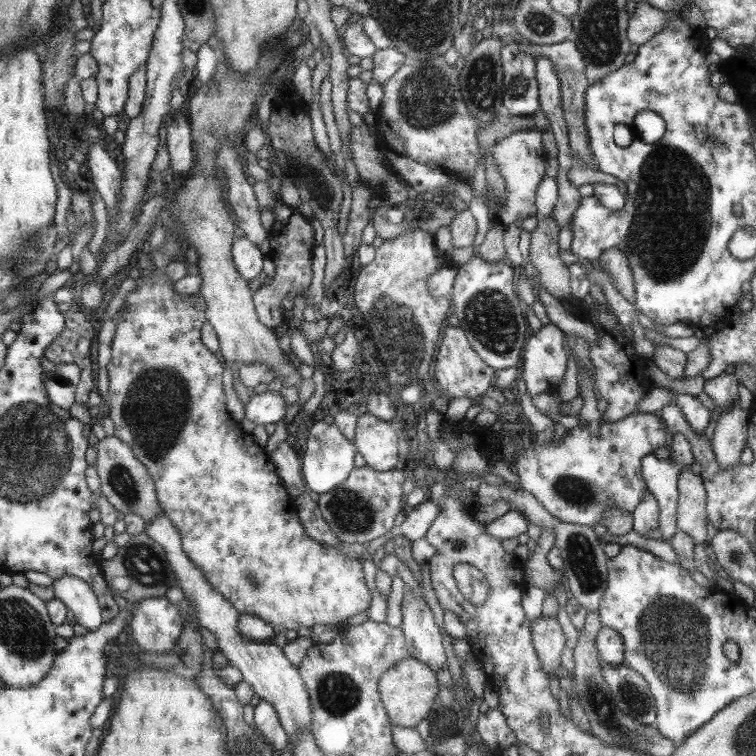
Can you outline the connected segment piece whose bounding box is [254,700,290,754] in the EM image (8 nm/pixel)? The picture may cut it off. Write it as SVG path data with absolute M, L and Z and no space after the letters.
M261 700L255 706L254 728L256 728L268 741L268 743L281 753L290 746L287 732L284 731L283 724L279 722L279 713L270 702Z

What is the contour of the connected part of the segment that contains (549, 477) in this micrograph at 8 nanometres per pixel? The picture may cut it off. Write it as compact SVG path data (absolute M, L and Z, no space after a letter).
M630 414L618 422L600 422L598 434L592 434L588 426L575 426L568 431L562 442L544 443L529 447L518 454L513 462L513 470L520 477L520 488L530 491L540 504L554 517L563 523L591 526L600 524L608 513L610 505L634 514L640 501L647 496L649 487L643 477L643 458L655 452L662 445L669 445L670 432L660 414Z

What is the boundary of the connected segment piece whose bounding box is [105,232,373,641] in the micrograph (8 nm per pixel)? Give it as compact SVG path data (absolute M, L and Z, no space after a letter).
M170 232L170 236L165 239L165 242L156 248L150 249L150 262L152 265L149 271L145 273L139 272L142 277L142 284L140 284L134 291L128 292L126 301L126 313L120 315L120 321L116 325L116 333L112 339L112 358L108 366L105 366L108 371L109 383L108 393L110 394L110 401L107 401L109 417L115 424L115 436L118 437L124 444L127 444L134 456L146 466L152 476L157 492L157 499L161 510L171 518L172 525L182 535L183 549L186 551L188 558L192 559L197 567L205 575L207 575L208 583L215 587L216 591L224 596L227 602L239 611L240 614L254 614L263 620L266 620L275 631L275 640L281 641L284 633L288 630L298 631L299 628L313 627L316 624L320 625L340 625L346 623L350 616L356 616L360 612L365 612L372 602L373 596L370 596L370 590L364 582L364 572L362 572L362 564L360 559L352 559L344 553L338 551L337 548L326 546L316 540L312 540L298 518L296 506L290 500L290 494L286 492L282 480L276 476L276 468L270 462L268 464L268 456L266 452L260 448L260 444L254 442L252 436L244 436L242 434L241 424L238 421L232 420L228 410L226 410L226 396L222 390L222 372L224 366L222 362L210 352L210 348L200 340L200 328L207 324L207 301L200 292L195 295L180 295L174 291L174 282L168 279L168 276L162 268L178 262L180 260L180 236L178 233Z

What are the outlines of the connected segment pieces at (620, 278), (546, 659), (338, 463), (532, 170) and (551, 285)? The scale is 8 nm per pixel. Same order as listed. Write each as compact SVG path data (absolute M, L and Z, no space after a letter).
M612 247L597 262L608 272L610 277L614 278L614 282L616 282L615 288L620 294L634 305L636 302L634 274L623 251Z
M556 617L538 618L531 622L531 634L543 670L556 674L561 665L561 657L565 648L566 636Z
M323 420L317 421L309 430L306 452L301 454L303 480L306 487L314 496L319 496L342 484L352 472L354 456L357 448L353 441L344 437L335 424L326 424Z
M522 130L514 132L493 147L492 158L498 167L500 176L506 183L506 199L502 202L502 207L498 208L500 203L496 203L496 197L490 194L490 188L487 186L482 197L484 197L484 202L488 204L490 220L502 222L504 226L508 226L516 220L524 220L537 214L536 192L540 182L546 176L545 169L548 160L547 152L542 146L542 135L543 132L537 130Z
M554 217L538 221L531 232L530 262L538 271L541 286L556 298L570 300L572 295L572 270L564 264L564 250L560 250L560 227Z

